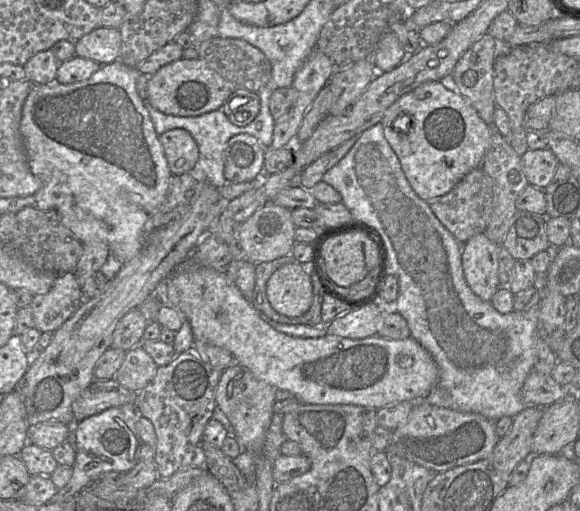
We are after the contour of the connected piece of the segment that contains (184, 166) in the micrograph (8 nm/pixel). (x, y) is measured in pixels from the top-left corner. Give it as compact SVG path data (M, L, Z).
M176 128L159 135L159 138L173 175L197 171L199 148L188 131Z

